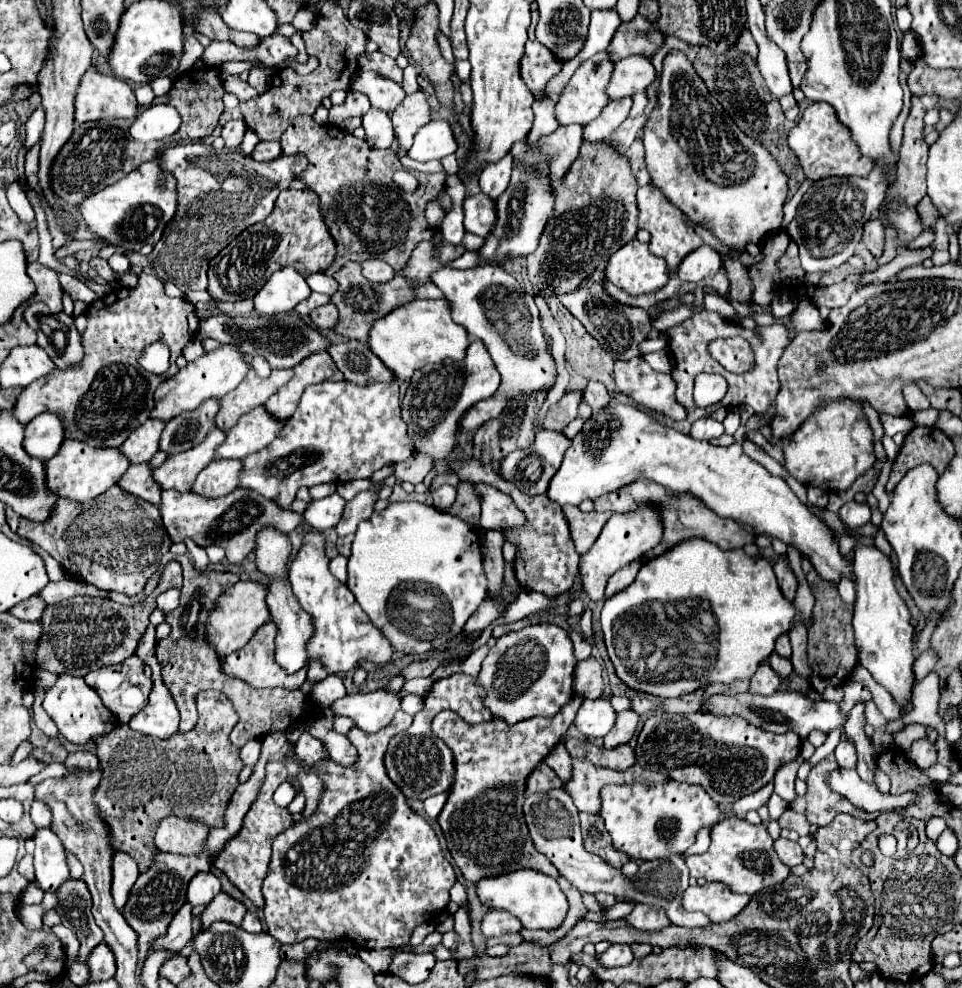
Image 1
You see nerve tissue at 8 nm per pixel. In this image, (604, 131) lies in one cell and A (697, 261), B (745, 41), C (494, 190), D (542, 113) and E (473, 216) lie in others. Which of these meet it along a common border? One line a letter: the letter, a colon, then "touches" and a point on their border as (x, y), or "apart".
A: apart
B: apart
C: apart
D: apart
E: apart

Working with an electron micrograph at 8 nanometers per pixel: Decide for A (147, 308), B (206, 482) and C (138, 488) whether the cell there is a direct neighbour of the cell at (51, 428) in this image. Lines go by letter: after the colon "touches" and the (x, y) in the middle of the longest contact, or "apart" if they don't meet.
A: touches (52, 413)
B: apart
C: apart

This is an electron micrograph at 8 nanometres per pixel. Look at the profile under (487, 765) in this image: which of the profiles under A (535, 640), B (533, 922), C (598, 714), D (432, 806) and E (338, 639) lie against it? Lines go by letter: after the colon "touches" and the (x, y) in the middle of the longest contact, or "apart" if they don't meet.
A: touches (534, 717)
B: touches (518, 869)
C: touches (577, 711)
D: touches (443, 805)
E: apart

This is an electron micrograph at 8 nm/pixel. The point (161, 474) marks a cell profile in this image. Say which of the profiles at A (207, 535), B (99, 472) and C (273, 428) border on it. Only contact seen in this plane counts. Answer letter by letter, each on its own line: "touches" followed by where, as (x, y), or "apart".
A: touches (176, 490)
B: apart
C: touches (219, 445)

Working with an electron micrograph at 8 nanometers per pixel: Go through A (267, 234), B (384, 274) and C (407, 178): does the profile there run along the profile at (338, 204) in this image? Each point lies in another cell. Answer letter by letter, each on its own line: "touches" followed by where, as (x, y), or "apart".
A: touches (326, 225)
B: touches (376, 258)
C: touches (400, 188)

